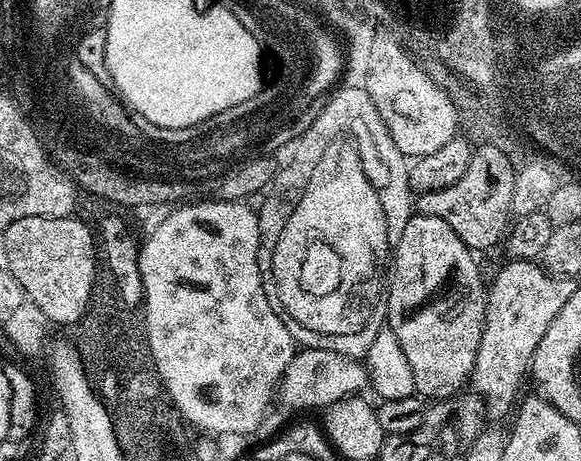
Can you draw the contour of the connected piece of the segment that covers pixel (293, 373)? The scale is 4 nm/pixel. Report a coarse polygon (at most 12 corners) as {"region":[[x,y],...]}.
{"region":[[302,348],[282,374],[294,410],[336,404],[367,389],[366,367]]}

